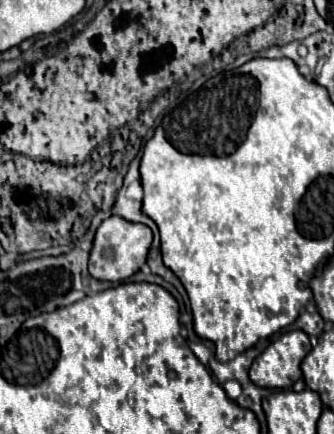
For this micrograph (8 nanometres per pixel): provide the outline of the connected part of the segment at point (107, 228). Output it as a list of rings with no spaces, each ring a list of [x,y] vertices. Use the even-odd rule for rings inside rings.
[[[111,216],[103,220],[93,240],[91,258],[89,258],[89,274],[97,280],[107,280],[107,282],[127,280],[145,264],[151,242],[153,242],[153,232],[145,224],[131,224],[129,220],[123,220],[121,216]]]

